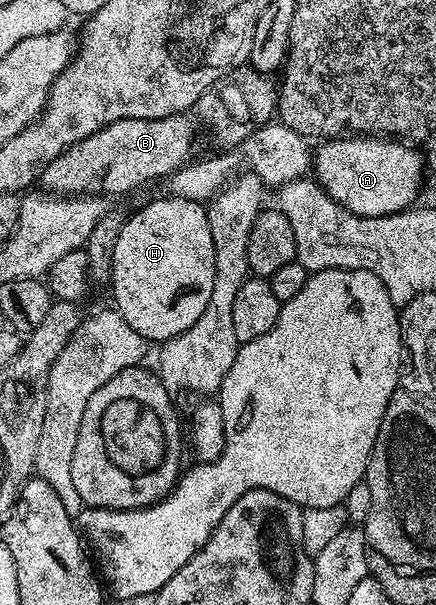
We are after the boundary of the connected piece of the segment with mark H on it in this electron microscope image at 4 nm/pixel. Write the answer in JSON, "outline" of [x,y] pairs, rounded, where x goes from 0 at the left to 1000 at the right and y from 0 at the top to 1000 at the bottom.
{"outline":[[[383,321],[381,329],[353,329],[346,336],[335,336],[307,357],[291,360],[275,379],[275,392],[266,392],[266,418],[257,418],[257,451],[252,453],[250,473],[261,474],[261,501],[271,519],[312,544],[339,564],[378,564],[422,550],[450,532],[450,524],[468,517],[468,504],[477,504],[477,491],[486,491],[486,458],[491,456],[491,440],[495,425],[491,423],[491,407],[486,405],[486,379],[477,379],[477,359],[472,357],[472,342],[466,337],[440,332],[438,329],[417,329],[411,322]]]}

